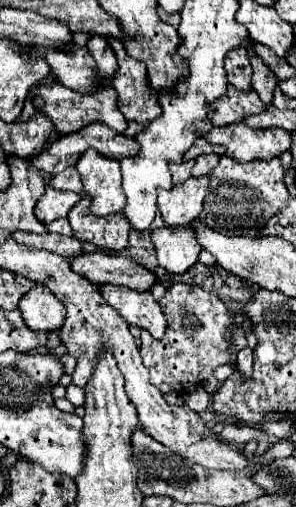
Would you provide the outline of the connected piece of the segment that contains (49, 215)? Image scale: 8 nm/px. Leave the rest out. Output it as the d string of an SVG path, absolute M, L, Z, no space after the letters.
M48 186L44 196L38 200L38 204L34 208L34 214L40 222L48 224L52 220L68 216L68 212L72 210L72 206L78 200L80 200L80 194L76 194L76 192L60 192L60 190L52 190Z

